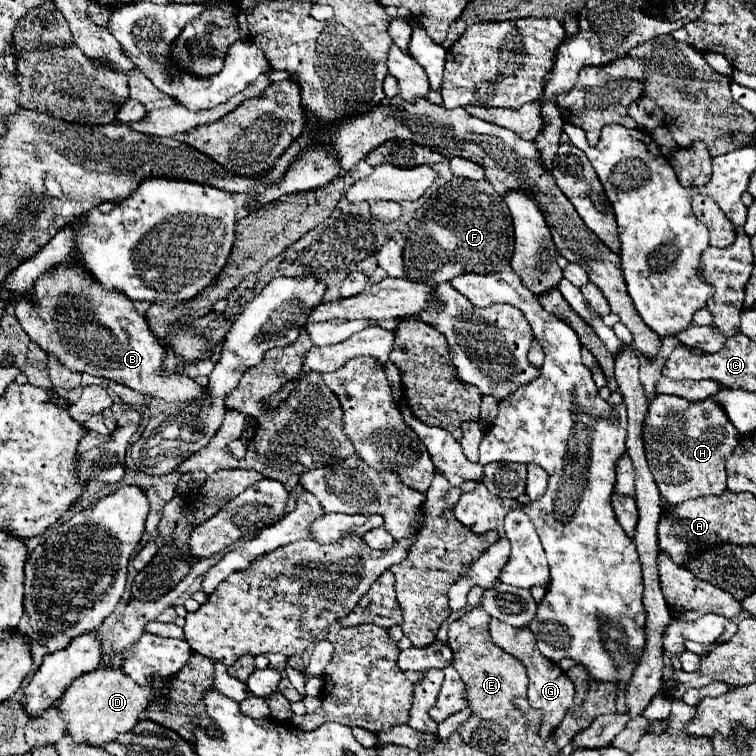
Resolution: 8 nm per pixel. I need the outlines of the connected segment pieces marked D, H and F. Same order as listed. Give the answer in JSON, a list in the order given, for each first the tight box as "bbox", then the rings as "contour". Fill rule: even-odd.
[{"bbox":[60,665,152,747],"contour":[[[106,665],[104,669],[98,667],[90,673],[80,675],[62,695],[60,707],[66,715],[68,733],[74,737],[76,743],[86,741],[90,745],[102,747],[110,739],[116,739],[118,733],[130,731],[138,719],[142,719],[144,709],[152,701],[152,687],[138,685],[124,673],[120,665]]]},{"bbox":[642,395,740,505],"contour":[[[654,395],[642,427],[642,439],[648,467],[654,475],[662,501],[668,505],[678,505],[686,499],[706,495],[722,495],[726,491],[724,461],[736,449],[740,434],[714,397],[686,403],[682,397]]]},{"bbox":[404,177,514,283],"contour":[[[452,177],[440,185],[414,213],[406,231],[404,265],[410,281],[444,283],[466,273],[494,273],[510,269],[514,229],[508,207],[490,181]]]}]

